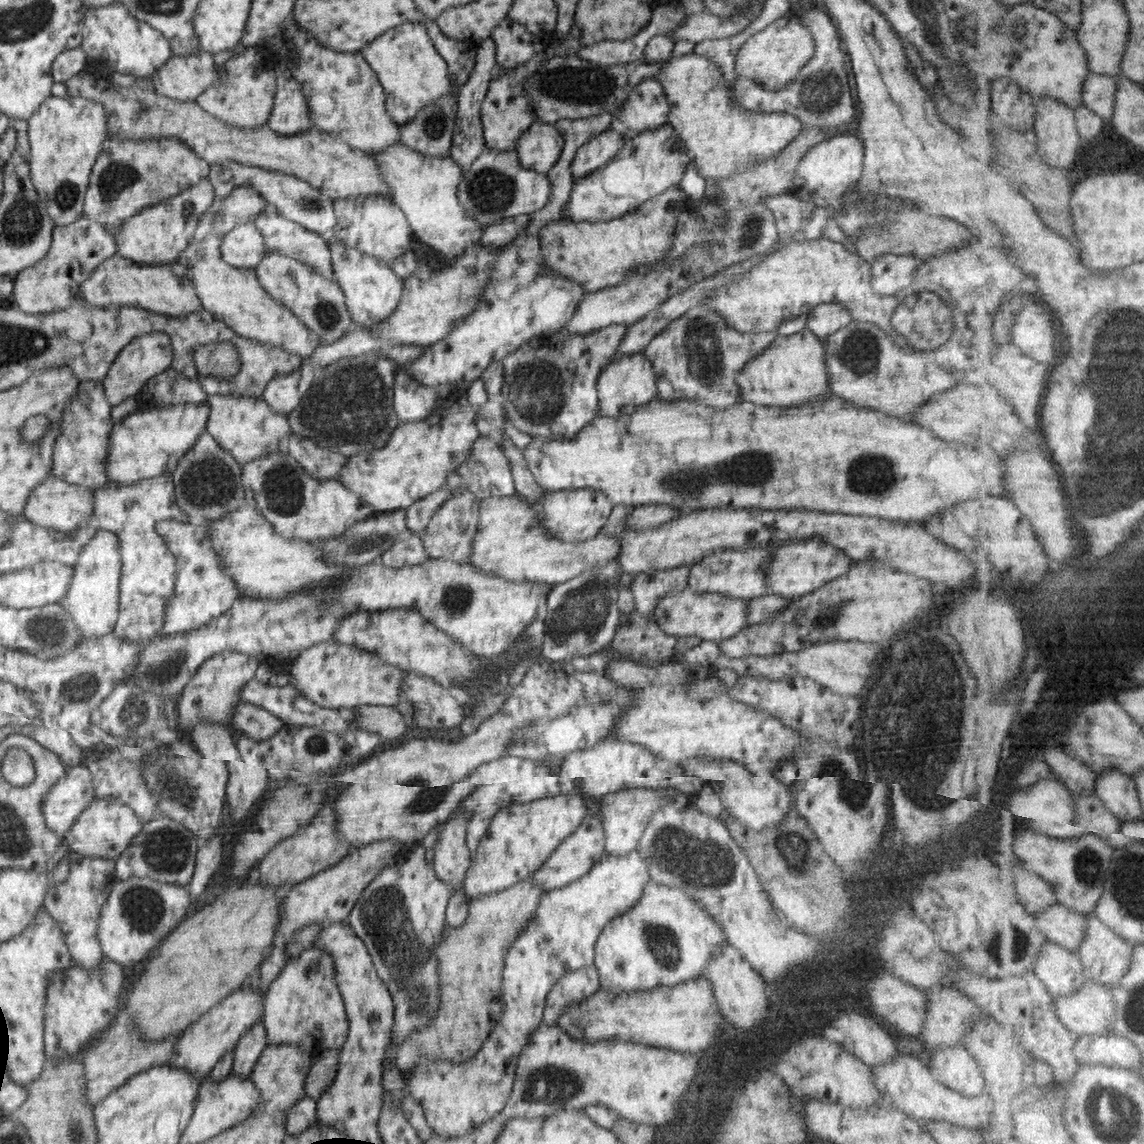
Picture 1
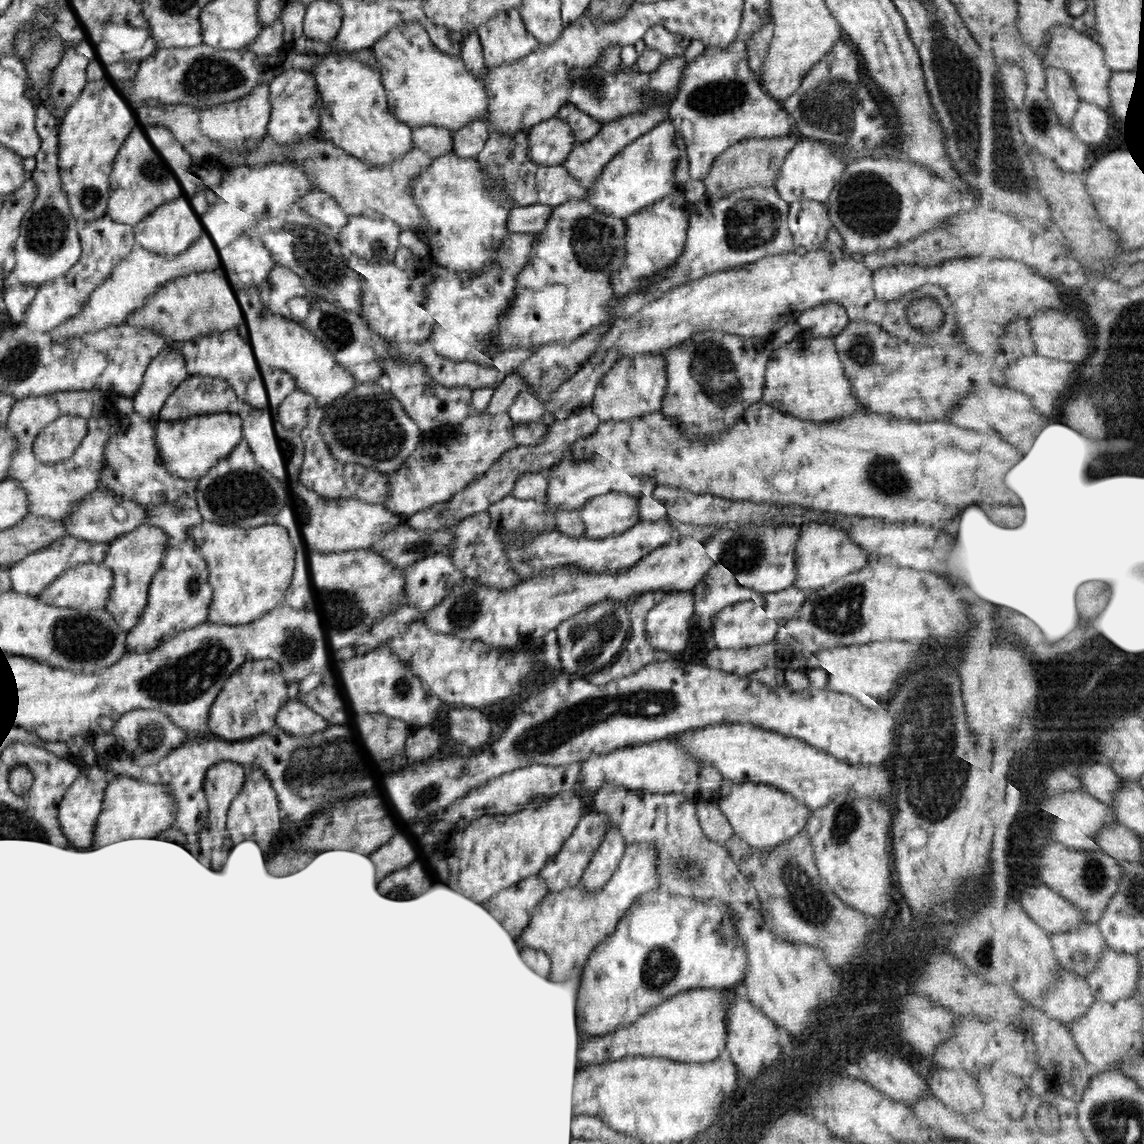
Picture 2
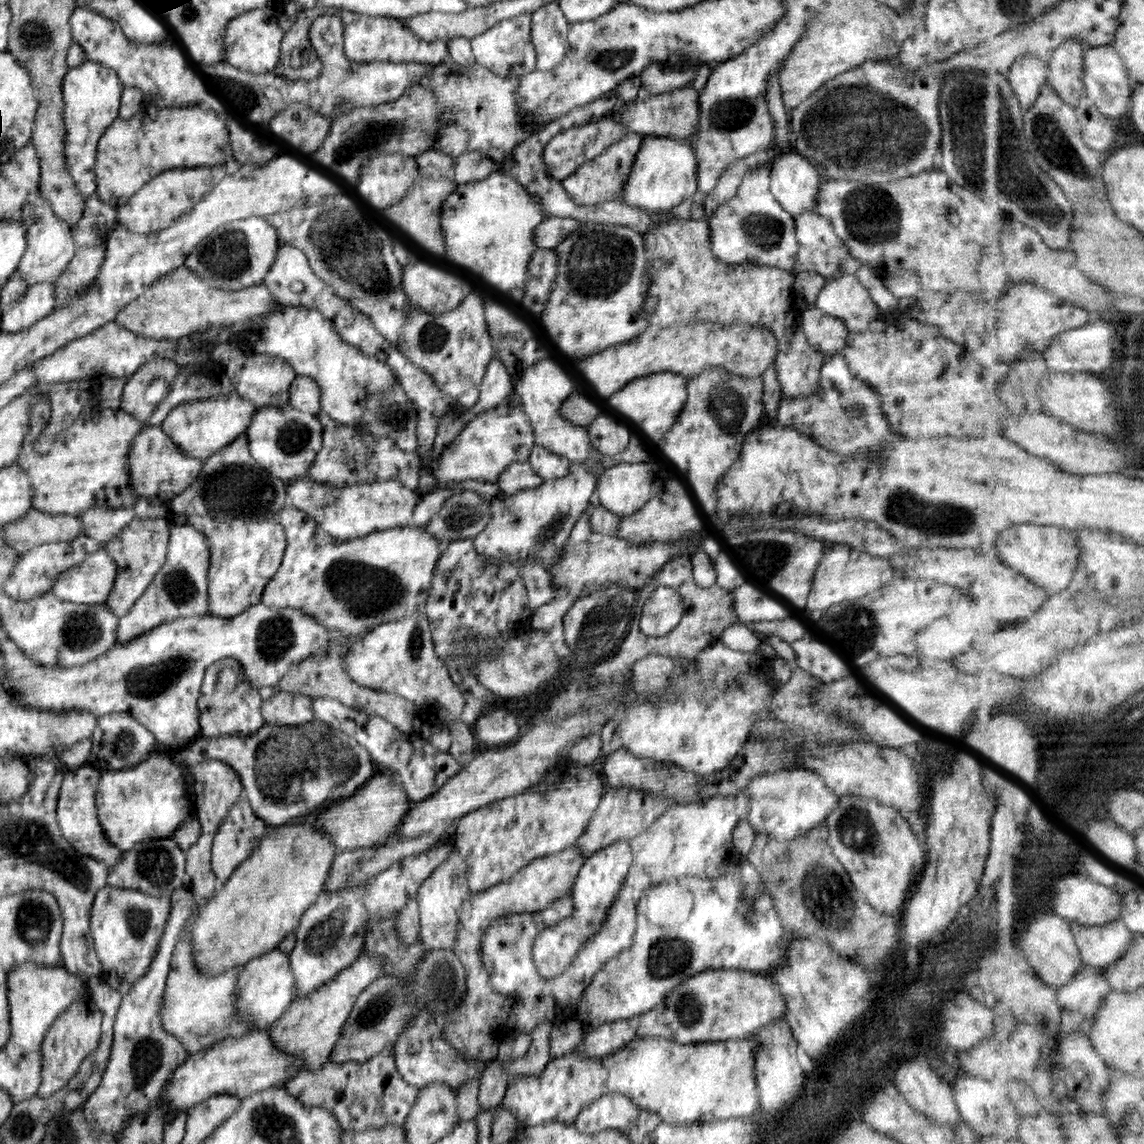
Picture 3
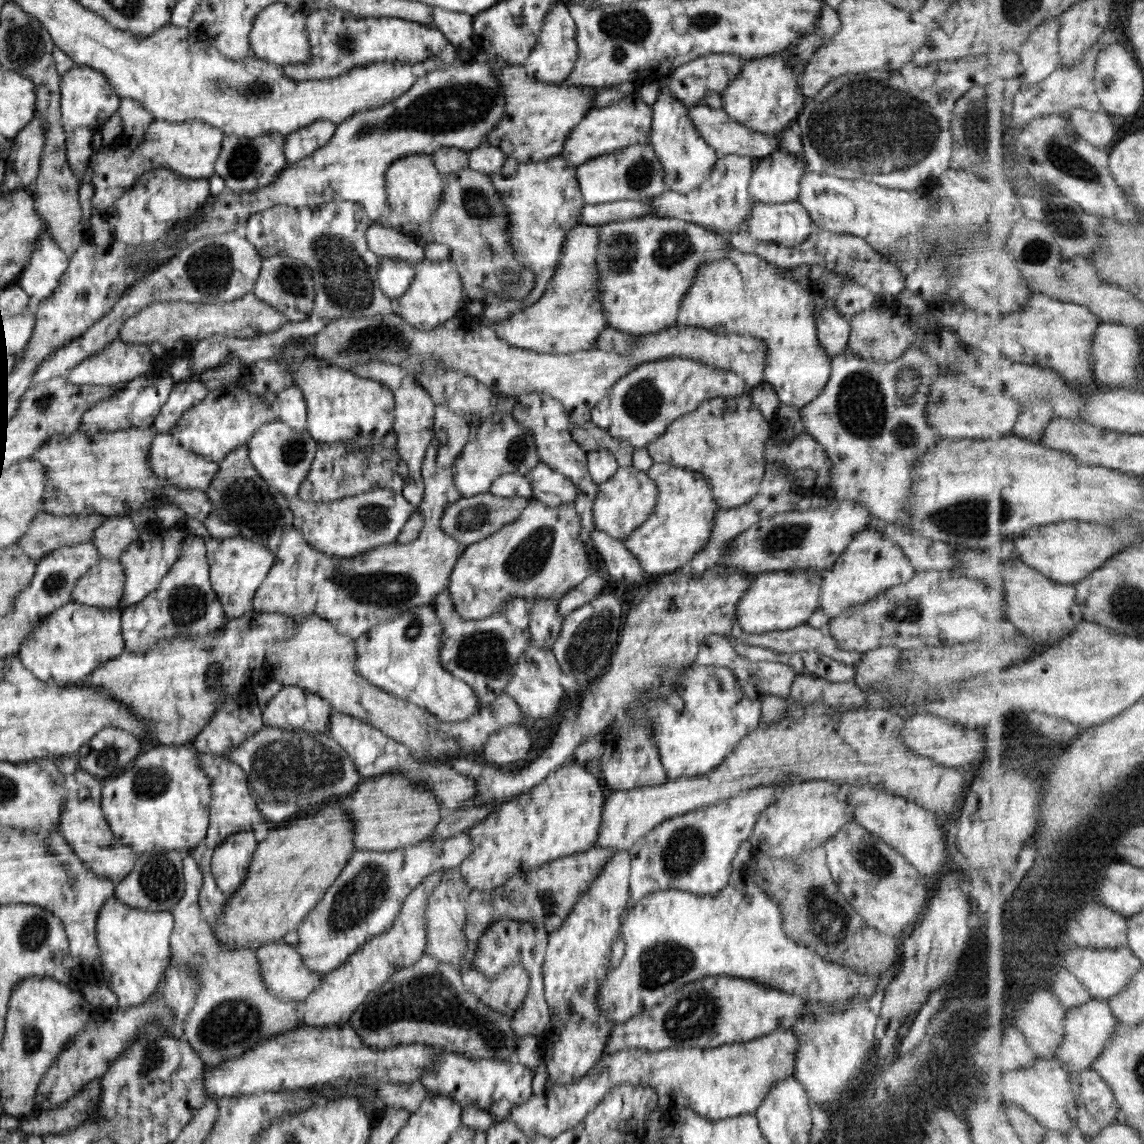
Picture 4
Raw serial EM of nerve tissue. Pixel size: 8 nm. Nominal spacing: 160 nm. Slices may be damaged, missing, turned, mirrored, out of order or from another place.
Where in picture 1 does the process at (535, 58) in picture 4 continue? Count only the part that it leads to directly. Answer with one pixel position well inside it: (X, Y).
(534, 10)

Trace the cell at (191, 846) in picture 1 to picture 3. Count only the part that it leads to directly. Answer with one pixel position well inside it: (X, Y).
(156, 866)

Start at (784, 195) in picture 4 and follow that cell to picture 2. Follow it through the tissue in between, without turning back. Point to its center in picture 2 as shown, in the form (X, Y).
(811, 167)

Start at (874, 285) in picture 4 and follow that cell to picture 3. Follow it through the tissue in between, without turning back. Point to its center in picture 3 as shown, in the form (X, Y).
(819, 251)

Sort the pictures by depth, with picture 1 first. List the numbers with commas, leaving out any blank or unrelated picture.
1, 2, 3, 4

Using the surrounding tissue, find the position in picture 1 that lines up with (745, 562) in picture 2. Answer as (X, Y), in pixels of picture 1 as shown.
(745, 566)

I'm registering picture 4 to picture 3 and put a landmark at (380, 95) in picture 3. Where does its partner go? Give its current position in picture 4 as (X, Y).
(392, 82)

